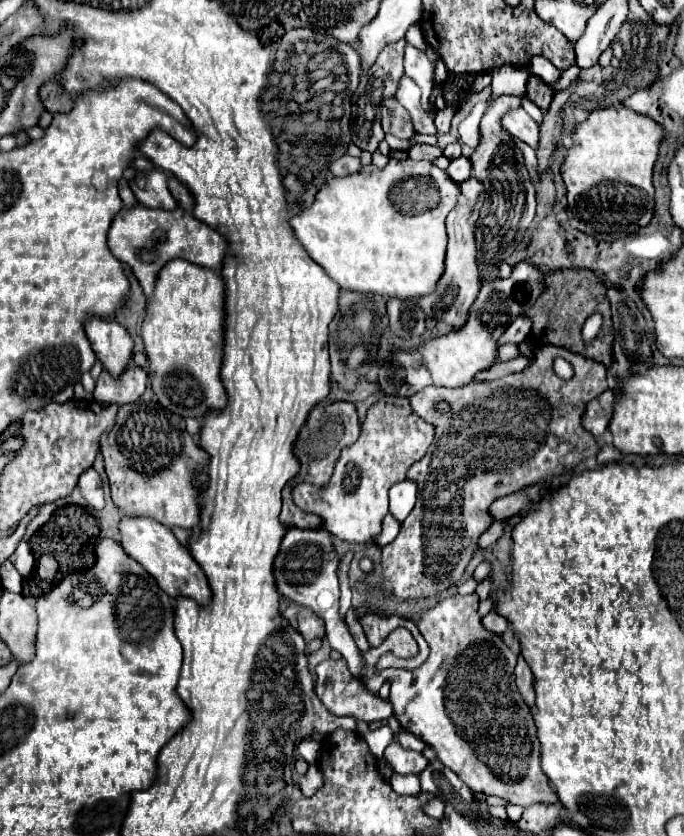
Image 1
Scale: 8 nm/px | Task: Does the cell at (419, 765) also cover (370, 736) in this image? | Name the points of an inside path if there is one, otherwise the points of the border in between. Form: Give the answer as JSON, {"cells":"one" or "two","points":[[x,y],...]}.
{"cells":"two","points":[[383,760],[387,744],[393,739],[392,730],[388,724]]}

